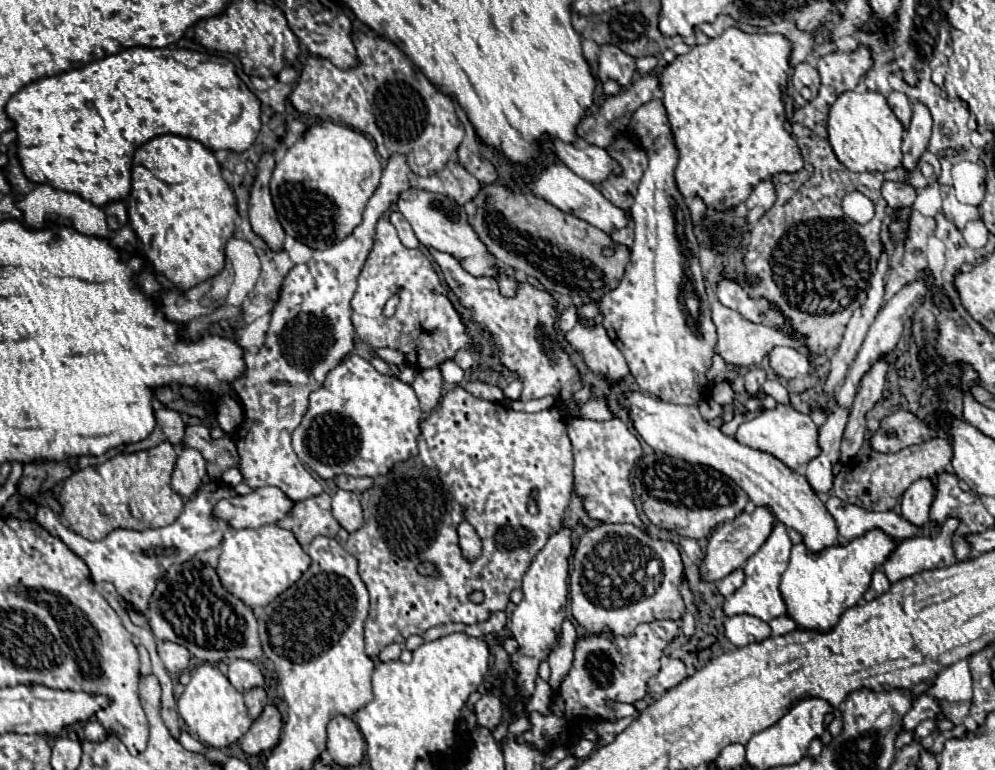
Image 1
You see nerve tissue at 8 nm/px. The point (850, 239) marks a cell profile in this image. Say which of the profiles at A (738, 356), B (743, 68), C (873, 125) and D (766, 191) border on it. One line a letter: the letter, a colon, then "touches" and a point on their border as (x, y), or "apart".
A: touches (806, 343)
B: touches (800, 154)
C: touches (829, 140)
D: touches (771, 206)

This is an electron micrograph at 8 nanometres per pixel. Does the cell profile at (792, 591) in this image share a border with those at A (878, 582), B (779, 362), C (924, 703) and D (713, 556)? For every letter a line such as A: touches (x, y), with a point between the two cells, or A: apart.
A: touches (871, 575)
B: apart
C: apart
D: apart

